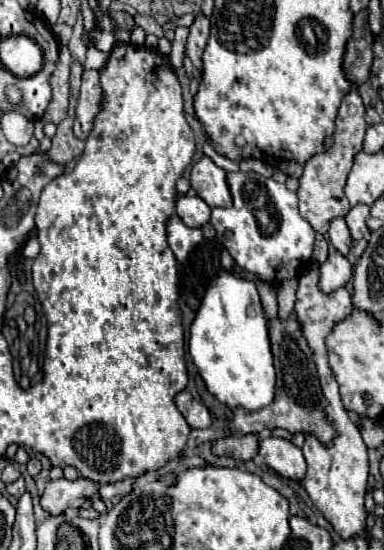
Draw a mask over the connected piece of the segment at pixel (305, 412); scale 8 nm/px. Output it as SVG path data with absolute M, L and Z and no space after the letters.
M290 317L286 321L280 319L270 321L268 327L270 327L270 341L272 341L272 353L276 365L276 397L268 407L262 407L258 411L236 407L232 411L232 421L228 423L228 429L232 433L242 433L242 435L246 433L264 435L266 431L282 427L290 433L314 435L322 445L330 447L332 441L336 439L336 429L326 415L328 401L324 399L316 365L312 361L312 351L308 349L306 339L302 337L300 323Z

